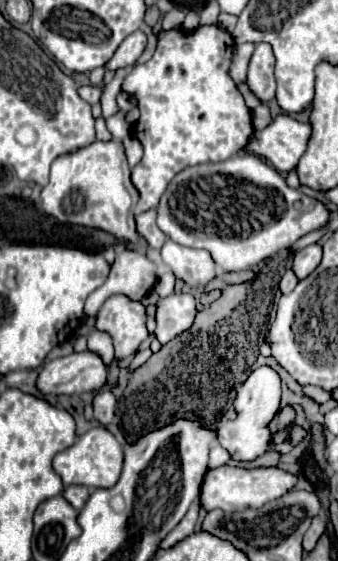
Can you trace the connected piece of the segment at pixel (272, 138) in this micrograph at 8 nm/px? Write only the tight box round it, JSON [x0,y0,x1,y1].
[246,114,312,172]

